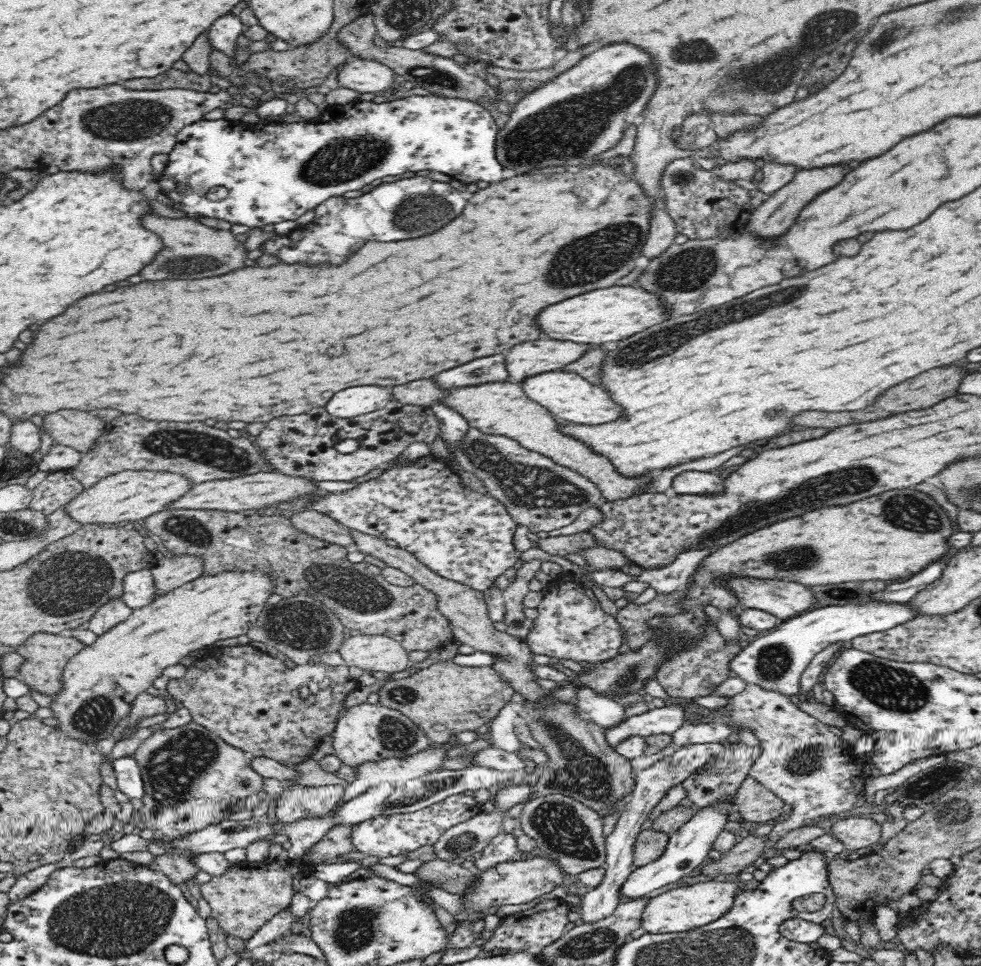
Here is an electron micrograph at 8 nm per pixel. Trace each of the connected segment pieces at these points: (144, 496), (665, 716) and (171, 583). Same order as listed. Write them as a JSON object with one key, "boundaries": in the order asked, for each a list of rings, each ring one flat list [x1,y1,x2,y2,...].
{"boundaries":[[[129,470,102,478,101,482,84,488,80,494,76,494,72,500,60,507,64,507,68,517,78,522,78,526,117,526,128,522,140,525,146,517,162,511,162,506,184,496,190,490,190,486,192,483,180,474]],[[652,708,650,711,630,716,622,724,605,730,607,744,615,750,623,740,640,736,672,735,684,724,682,708]],[[173,555,170,557,156,556,155,563,150,567,152,579,154,579,154,598,168,594,171,590,196,580,202,574,202,559,192,555]]]}

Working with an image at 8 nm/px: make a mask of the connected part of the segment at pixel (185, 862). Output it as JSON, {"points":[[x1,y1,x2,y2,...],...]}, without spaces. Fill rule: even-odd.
{"points":[[168,847,167,854,155,856,154,861,149,864,152,870,163,872,174,884,185,887,184,883,189,878,195,877,198,867,188,859,190,852,186,850]]}

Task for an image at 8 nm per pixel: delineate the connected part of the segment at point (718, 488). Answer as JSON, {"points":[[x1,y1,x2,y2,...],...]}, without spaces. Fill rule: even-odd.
{"points":[[696,464,688,472,678,474,671,486,677,494,720,494,724,490,722,478,712,472,700,472]]}

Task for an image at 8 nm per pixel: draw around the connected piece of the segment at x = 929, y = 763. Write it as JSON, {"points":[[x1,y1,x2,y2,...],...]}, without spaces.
{"points":[[946,754,923,757,922,759,910,762,910,765,903,766,900,770,896,770,896,772,865,779,864,796,866,800,871,801,874,793,878,792,878,790,895,790,915,774,921,771,923,772,926,768,932,768,938,764,942,764,946,760]]}

